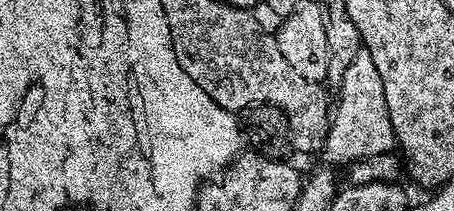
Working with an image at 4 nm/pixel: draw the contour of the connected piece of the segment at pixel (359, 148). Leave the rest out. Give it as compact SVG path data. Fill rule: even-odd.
M363 51L356 55L356 59L352 59L348 71L344 71L337 93L338 106L335 109L333 106L324 146L327 159L334 165L346 167L353 162L364 160L365 157L391 152L396 145L394 128L388 115L384 83L380 79L376 63L372 63L370 53Z

